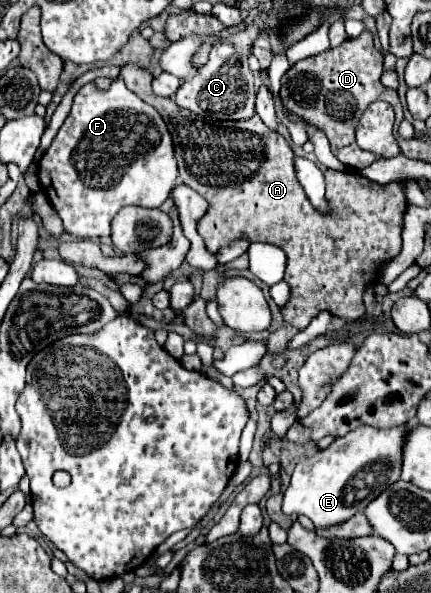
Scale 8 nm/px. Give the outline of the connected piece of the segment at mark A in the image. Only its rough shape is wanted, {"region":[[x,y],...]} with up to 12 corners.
{"region":[[120,77],[162,115],[210,253],[288,257],[286,323],[364,315],[402,251],[404,181],[326,169],[328,211],[258,115],[202,119]]}

